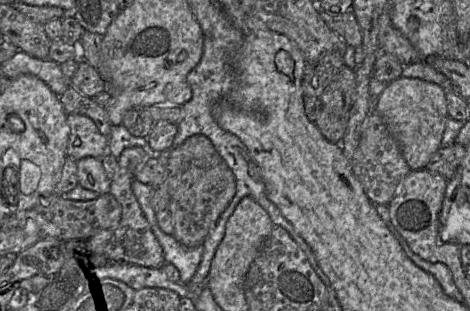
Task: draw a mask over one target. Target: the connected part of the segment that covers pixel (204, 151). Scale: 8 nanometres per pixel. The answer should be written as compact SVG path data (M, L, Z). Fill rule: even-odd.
M193 135L180 146L172 147L165 152L167 152L165 179L159 186L163 186L170 196L170 209L175 228L173 236L185 247L201 246L236 194L235 176L205 135Z

